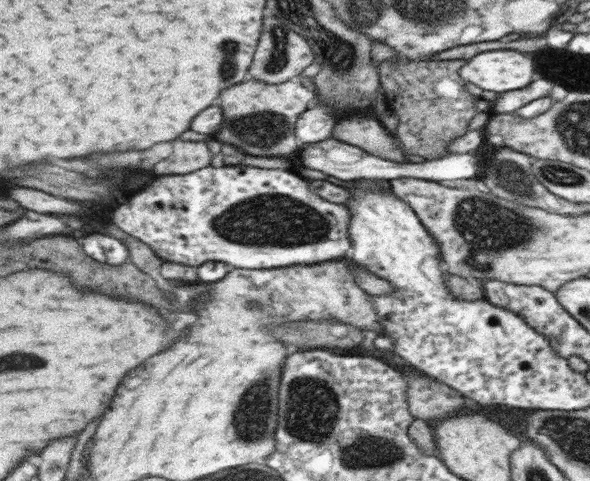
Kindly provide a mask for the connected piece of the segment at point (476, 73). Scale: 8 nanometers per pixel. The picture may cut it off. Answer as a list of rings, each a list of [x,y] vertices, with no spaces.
[[[493,50],[471,58],[463,68],[463,80],[479,86],[481,90],[507,92],[531,84],[535,64],[515,50]]]

